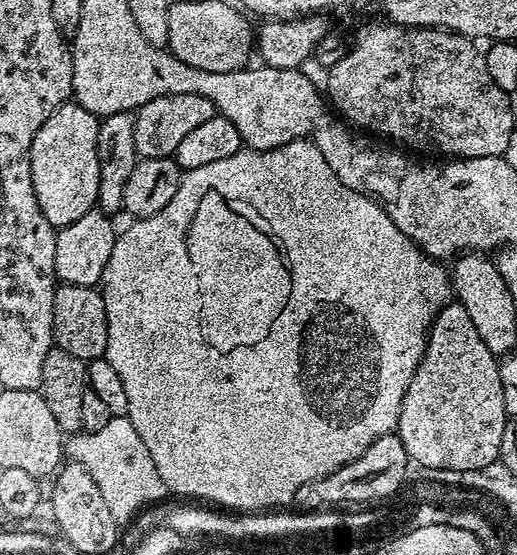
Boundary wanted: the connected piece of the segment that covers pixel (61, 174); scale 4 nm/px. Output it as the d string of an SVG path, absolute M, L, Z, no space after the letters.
M76 103L60 105L51 115L51 119L47 119L43 127L39 127L29 152L31 183L35 187L35 199L39 203L39 211L43 211L47 223L51 223L54 227L75 223L75 219L94 212L99 191L98 139L99 118Z

